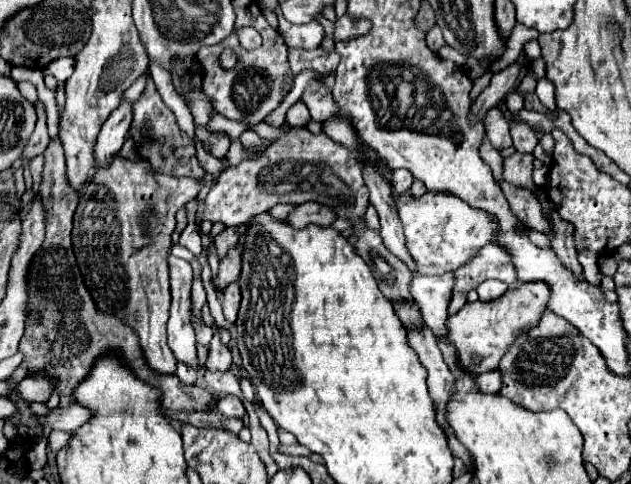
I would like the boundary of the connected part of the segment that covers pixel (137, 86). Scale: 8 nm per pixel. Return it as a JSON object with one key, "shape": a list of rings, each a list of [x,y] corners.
{"shape":[[[144,73],[144,75],[140,75],[138,77],[138,81],[134,81],[128,89],[126,89],[126,93],[122,95],[122,99],[126,99],[126,101],[138,101],[138,97],[142,97],[142,89],[146,87],[146,77],[150,77],[148,73]]]}

